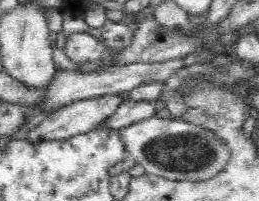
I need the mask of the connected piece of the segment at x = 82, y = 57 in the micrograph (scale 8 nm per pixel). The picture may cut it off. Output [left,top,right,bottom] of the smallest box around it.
[65,33,106,66]

